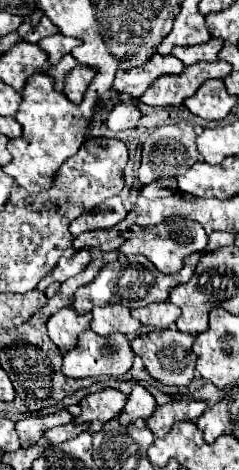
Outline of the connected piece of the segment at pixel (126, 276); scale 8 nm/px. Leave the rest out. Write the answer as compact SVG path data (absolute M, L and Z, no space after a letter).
M201 252L187 256L187 260L183 262L181 272L171 274L171 276L163 276L145 256L129 256L129 258L119 258L115 262L109 262L101 268L101 272L95 276L93 282L81 286L75 292L75 300L73 300L73 308L79 314L87 314L91 312L95 306L107 306L109 302L117 302L117 304L125 304L127 308L141 308L147 306L151 302L165 302L169 298L169 292L177 286L177 284L185 284L195 270L197 260L201 258Z

